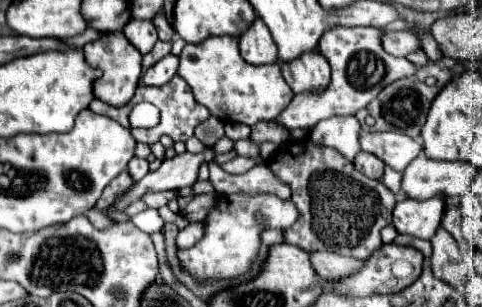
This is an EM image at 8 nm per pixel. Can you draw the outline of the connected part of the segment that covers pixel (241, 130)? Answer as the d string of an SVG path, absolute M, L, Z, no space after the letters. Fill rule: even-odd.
M228 121L224 126L225 135L232 141L246 139L250 136L251 128L247 125Z

